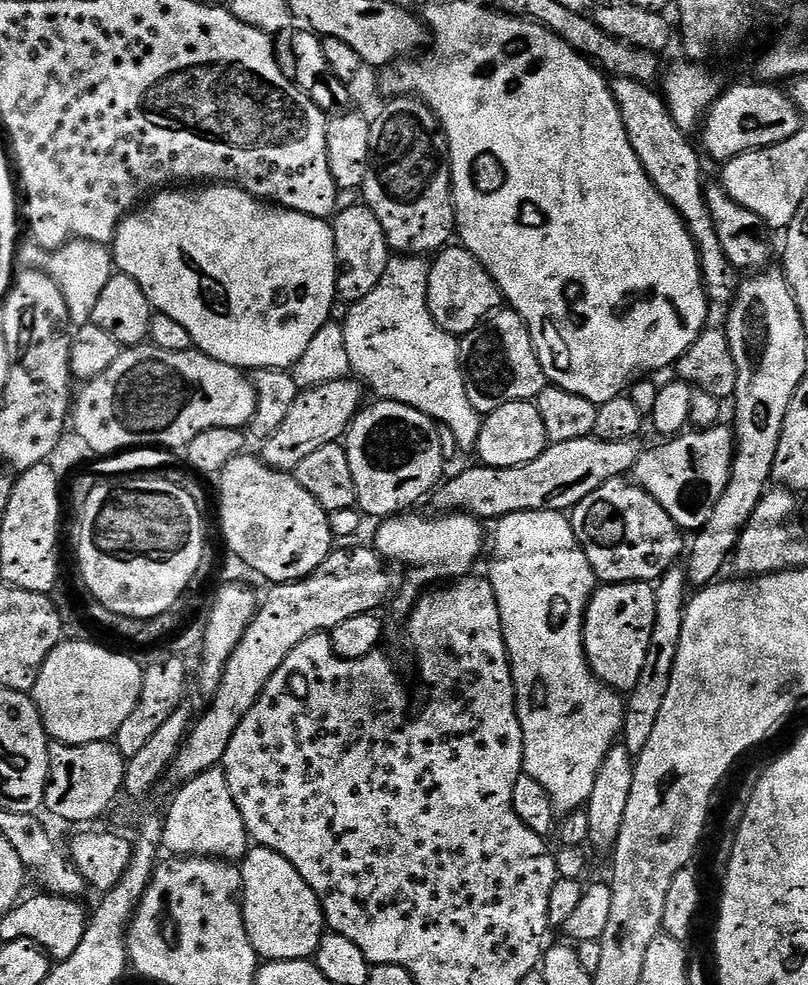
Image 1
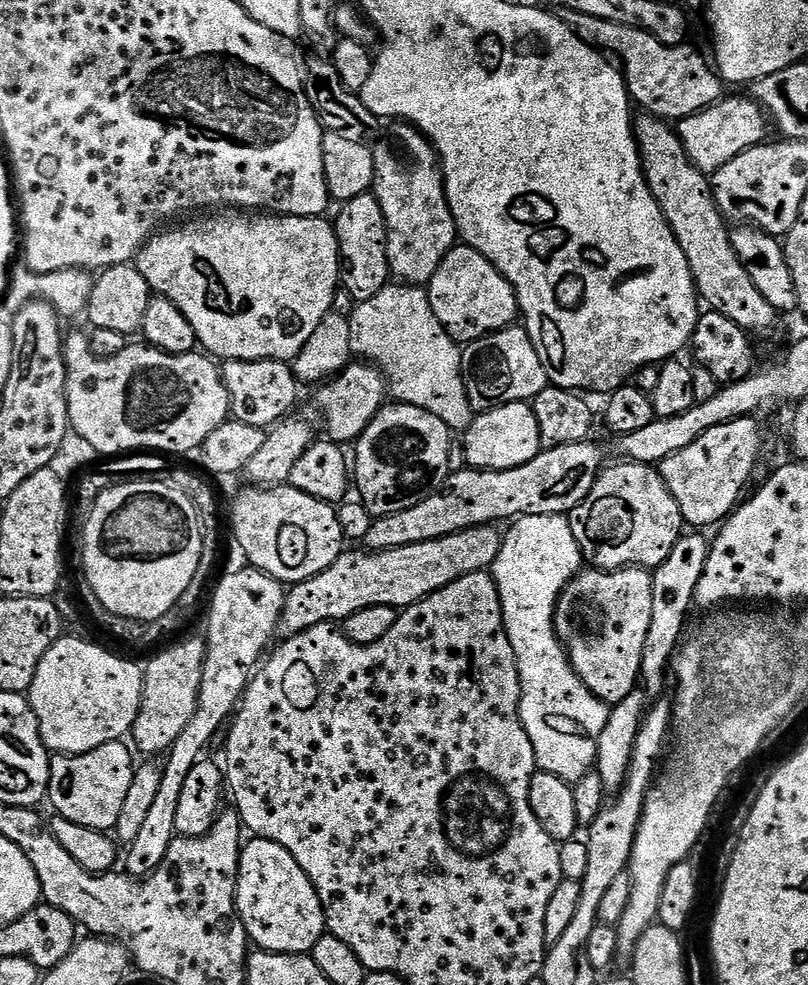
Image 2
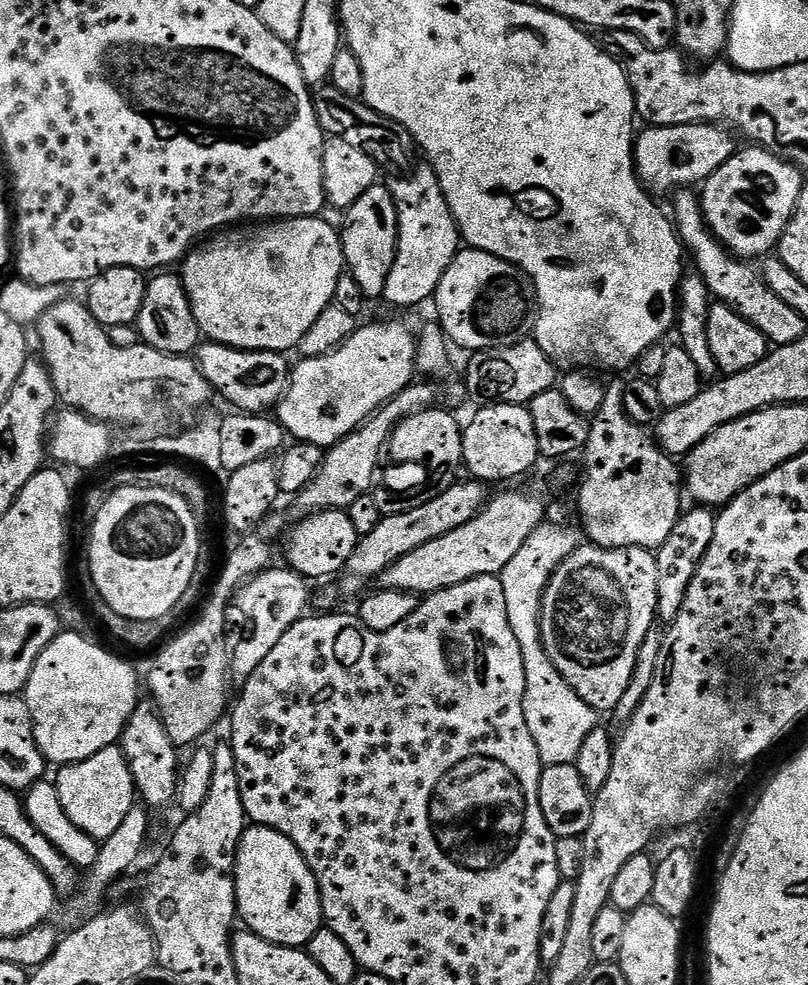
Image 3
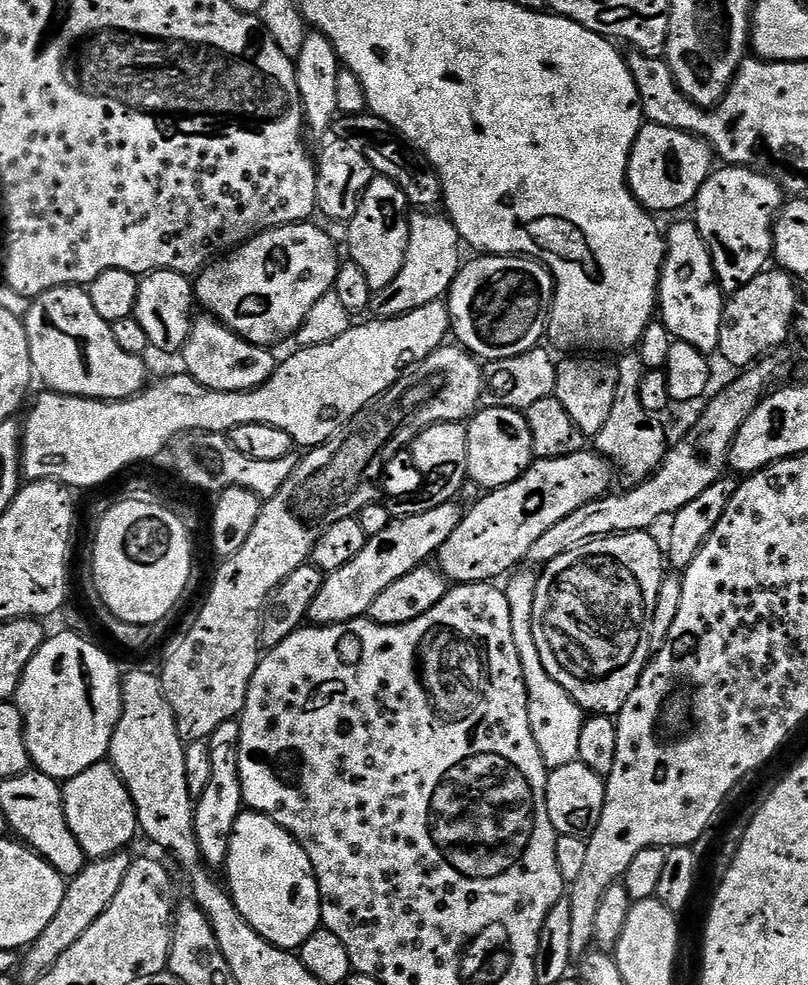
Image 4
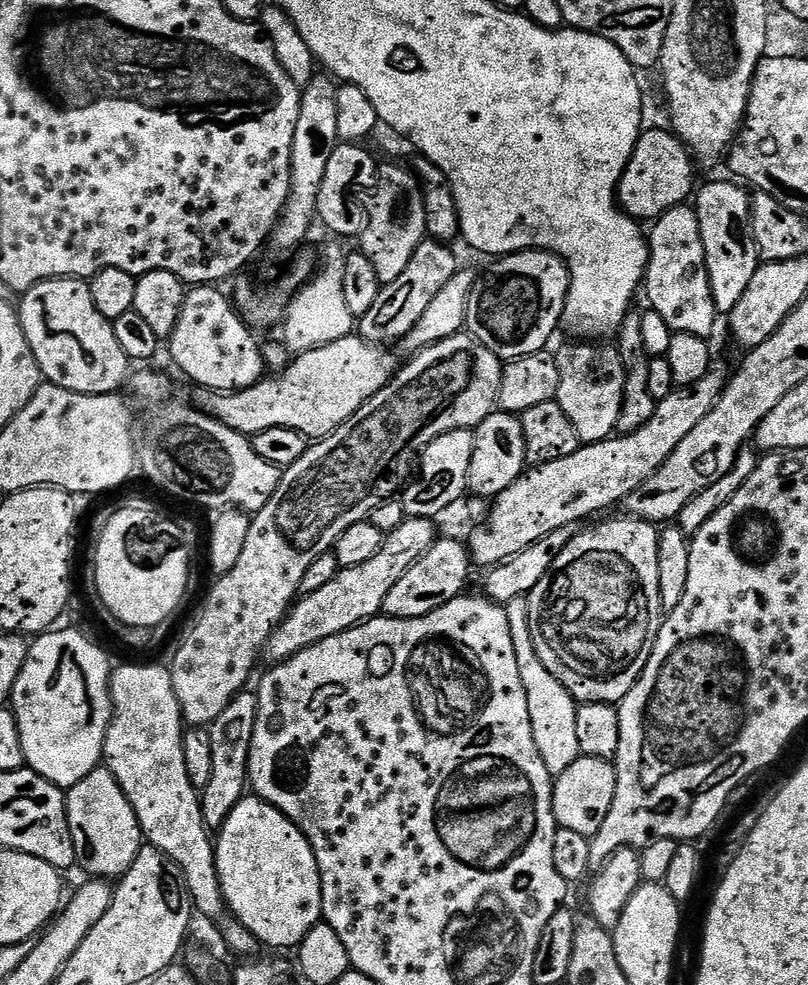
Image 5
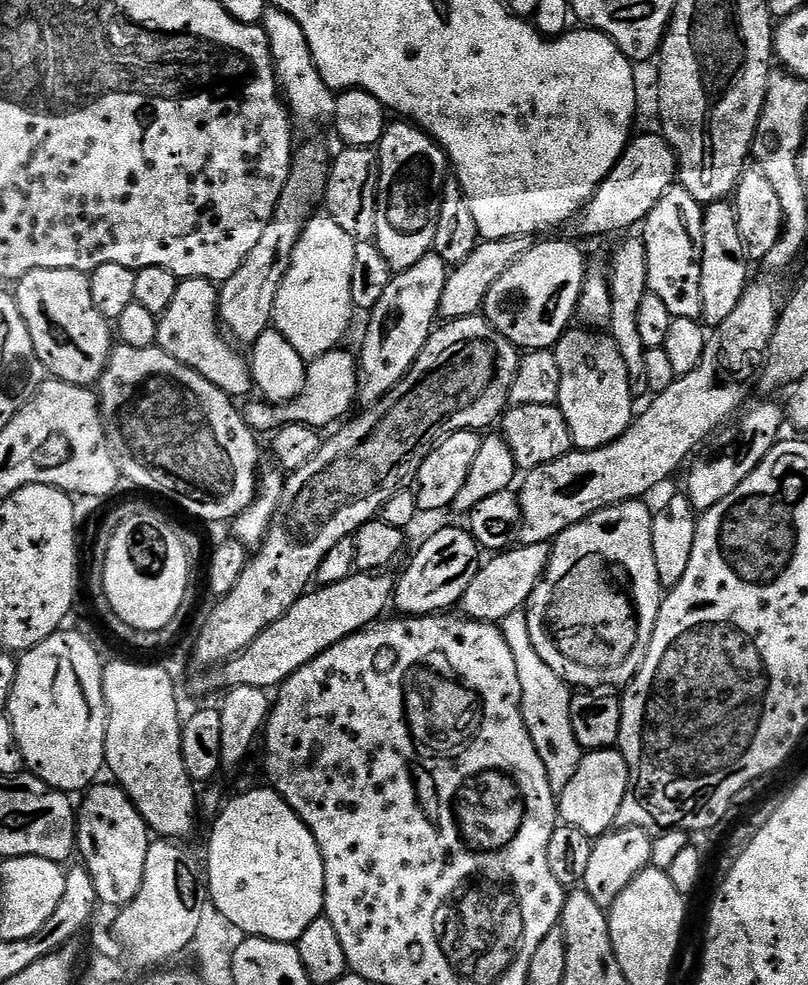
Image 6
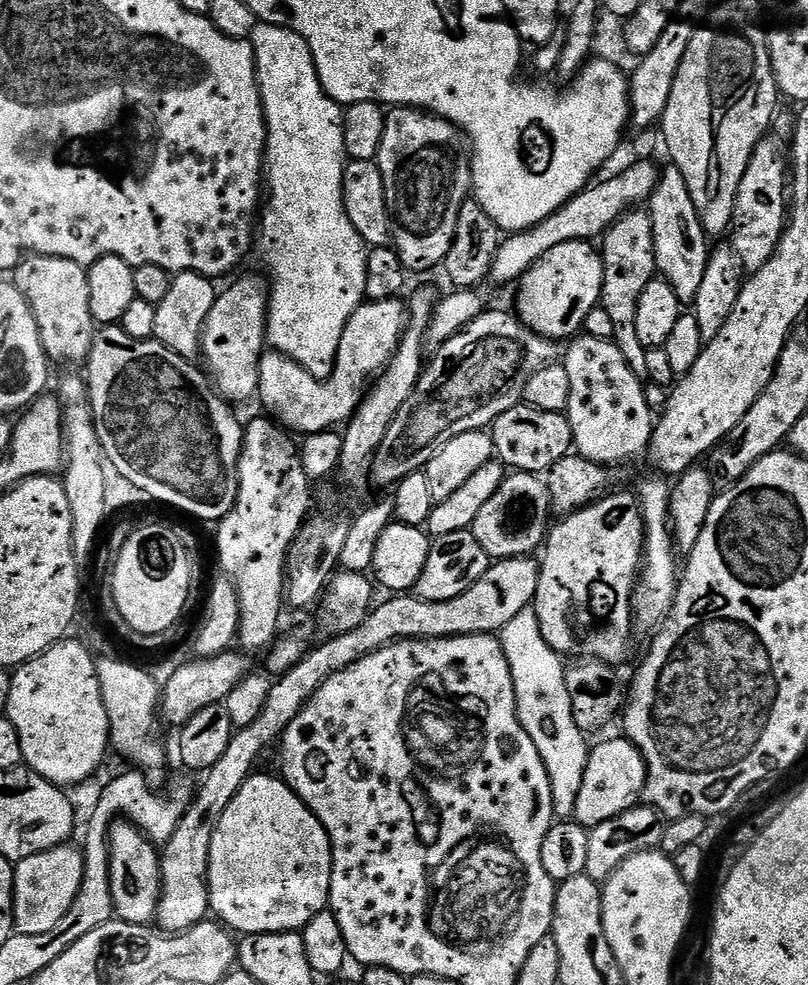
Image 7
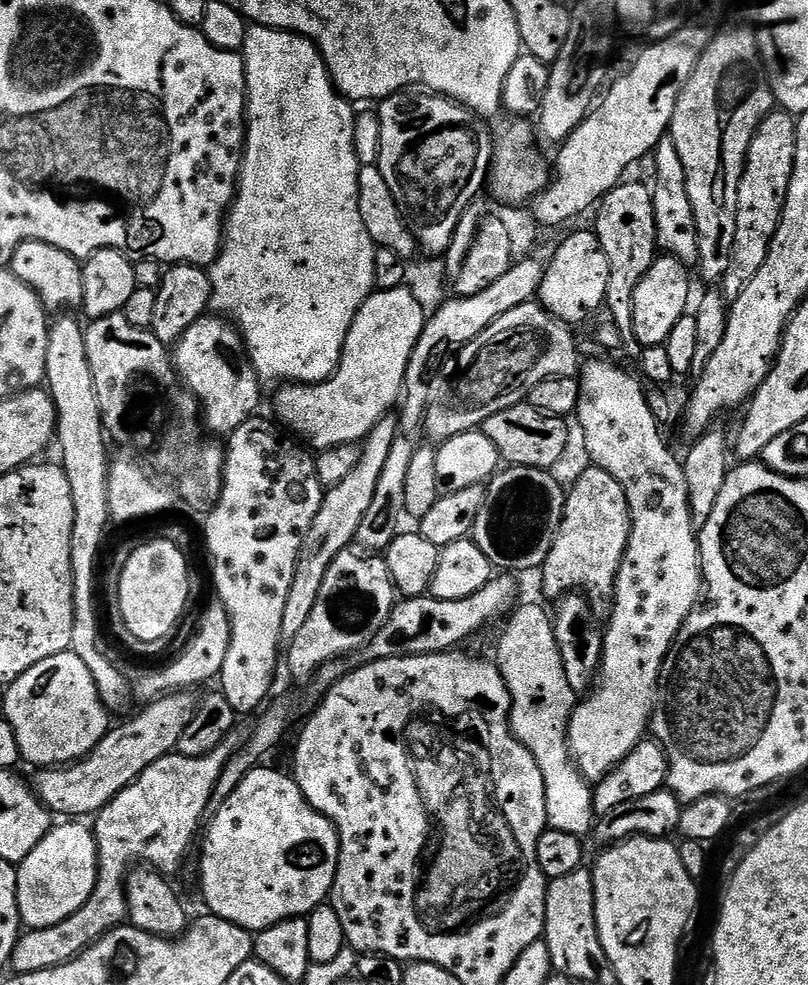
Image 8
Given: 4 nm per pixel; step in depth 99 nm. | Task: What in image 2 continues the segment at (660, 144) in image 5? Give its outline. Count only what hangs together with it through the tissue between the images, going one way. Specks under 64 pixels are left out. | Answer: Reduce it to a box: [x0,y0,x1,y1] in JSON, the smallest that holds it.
[679,96,770,173]

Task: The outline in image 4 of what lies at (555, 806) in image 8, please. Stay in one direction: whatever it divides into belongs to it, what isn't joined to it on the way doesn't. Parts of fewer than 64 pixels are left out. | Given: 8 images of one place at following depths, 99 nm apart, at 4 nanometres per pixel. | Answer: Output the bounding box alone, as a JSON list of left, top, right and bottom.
[506,571,586,768]

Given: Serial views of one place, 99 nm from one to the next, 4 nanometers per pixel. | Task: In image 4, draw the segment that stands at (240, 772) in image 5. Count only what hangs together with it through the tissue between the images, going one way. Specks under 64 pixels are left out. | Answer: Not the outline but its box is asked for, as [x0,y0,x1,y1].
[194,719,244,865]

